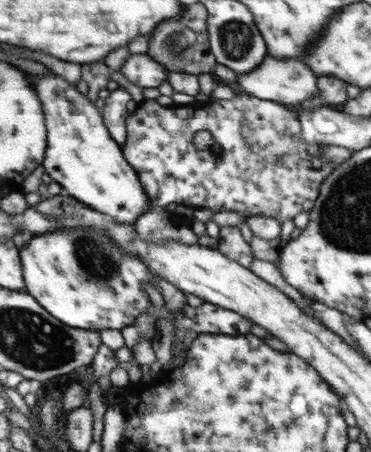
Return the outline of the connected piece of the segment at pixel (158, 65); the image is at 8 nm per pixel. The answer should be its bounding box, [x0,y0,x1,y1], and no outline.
[121,53,171,88]

